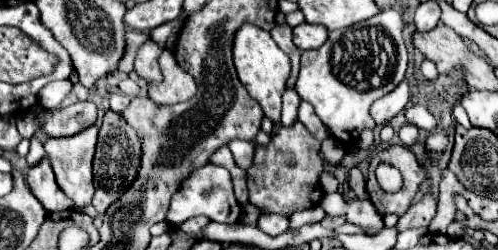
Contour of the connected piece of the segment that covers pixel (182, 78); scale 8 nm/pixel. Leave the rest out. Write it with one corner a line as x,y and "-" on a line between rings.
165,49
159,57
159,67
163,71
163,81
159,83
147,83
147,97
155,101
157,105
175,105
181,101
187,101
195,95
197,83
193,75
183,71
173,53

